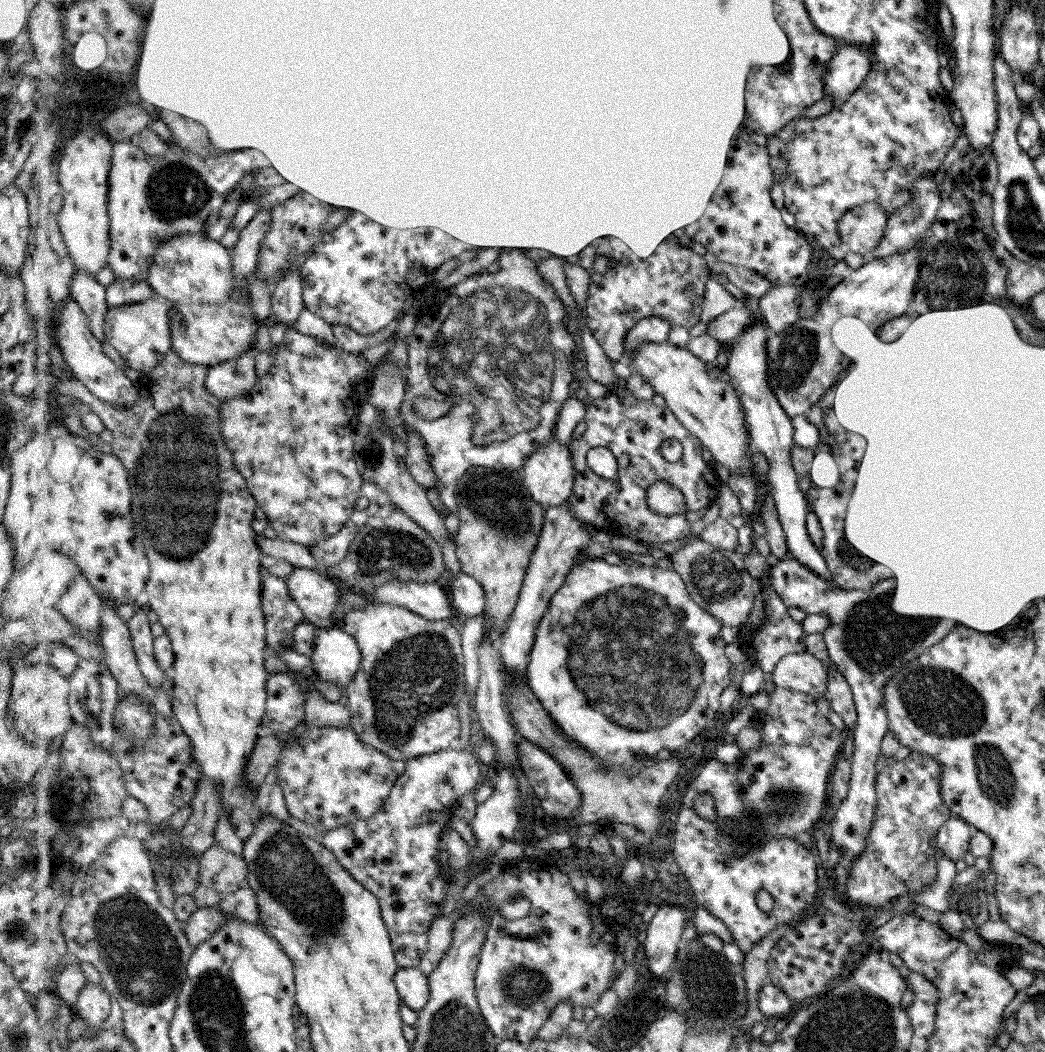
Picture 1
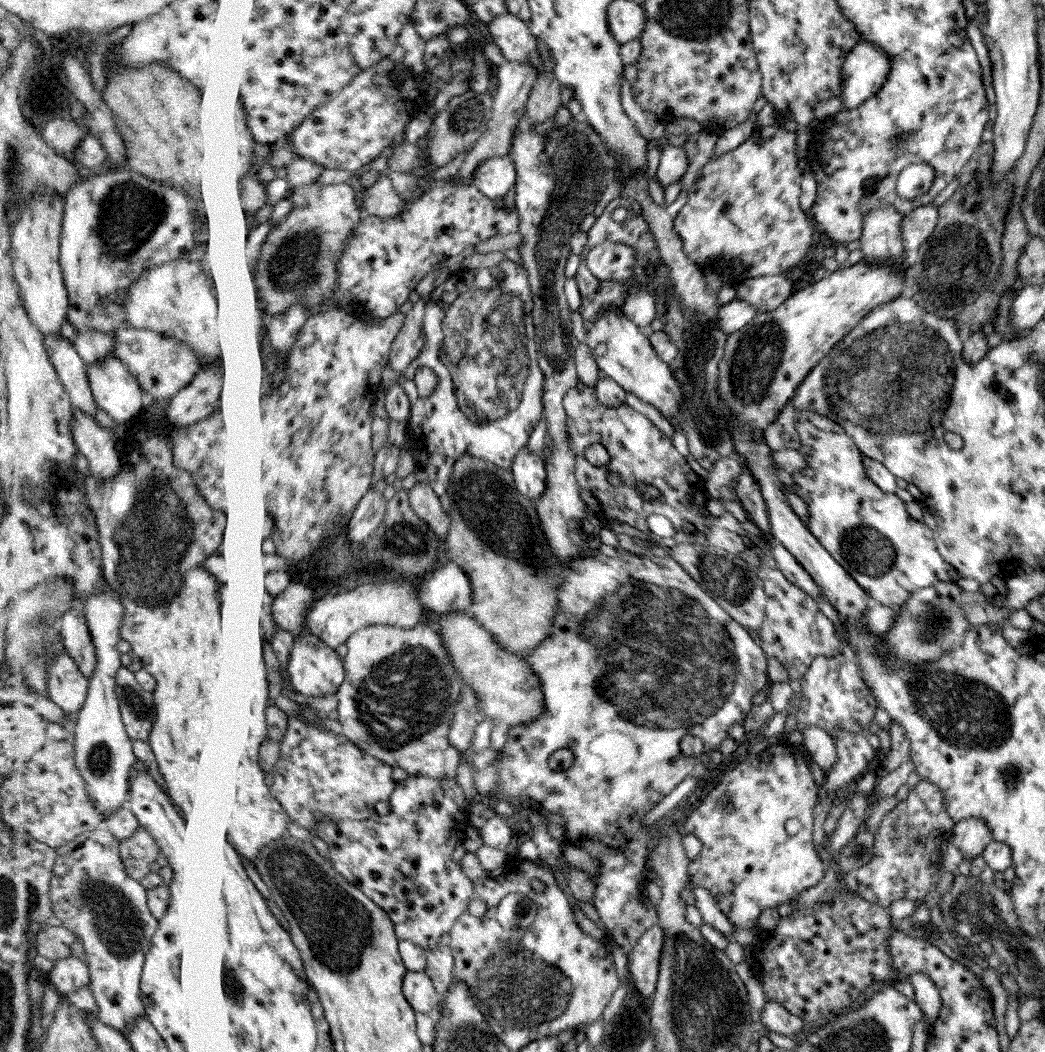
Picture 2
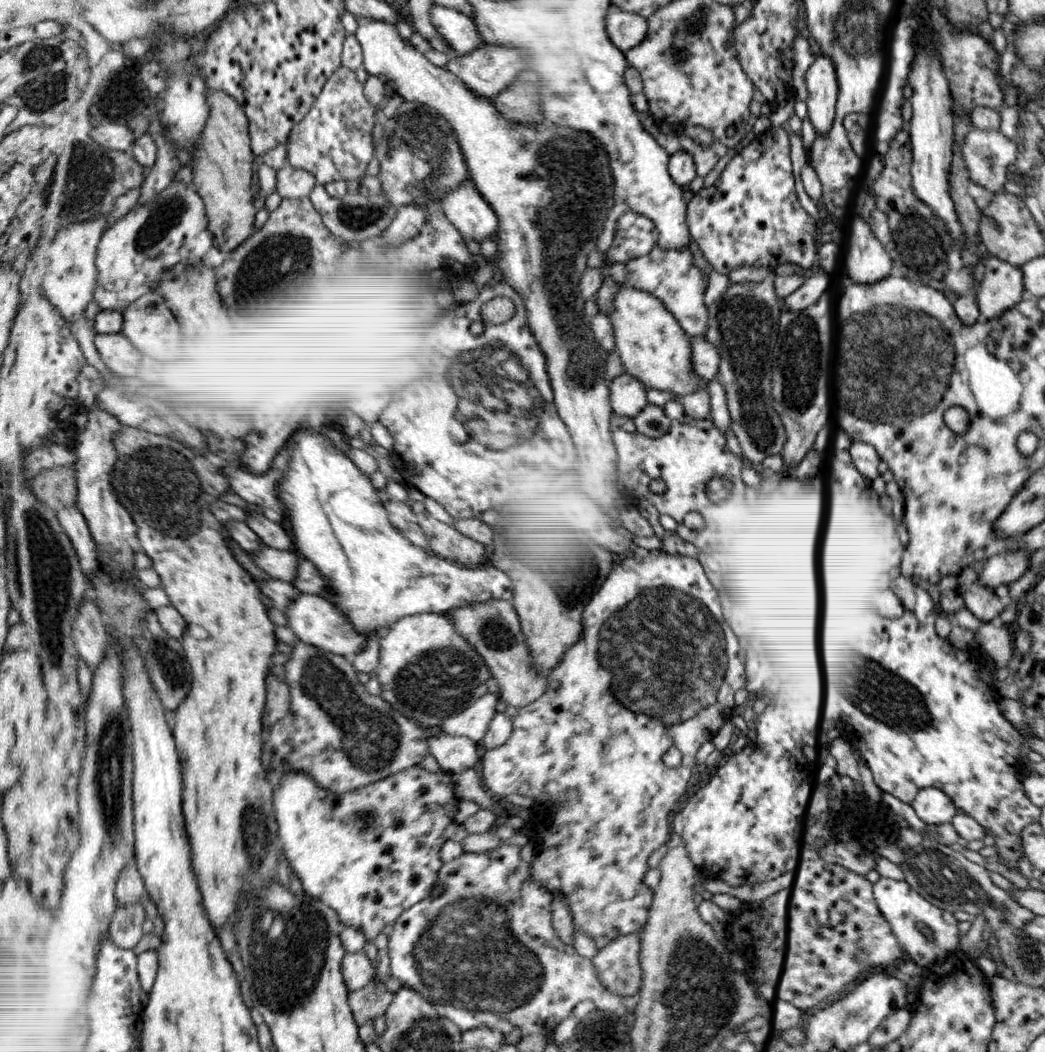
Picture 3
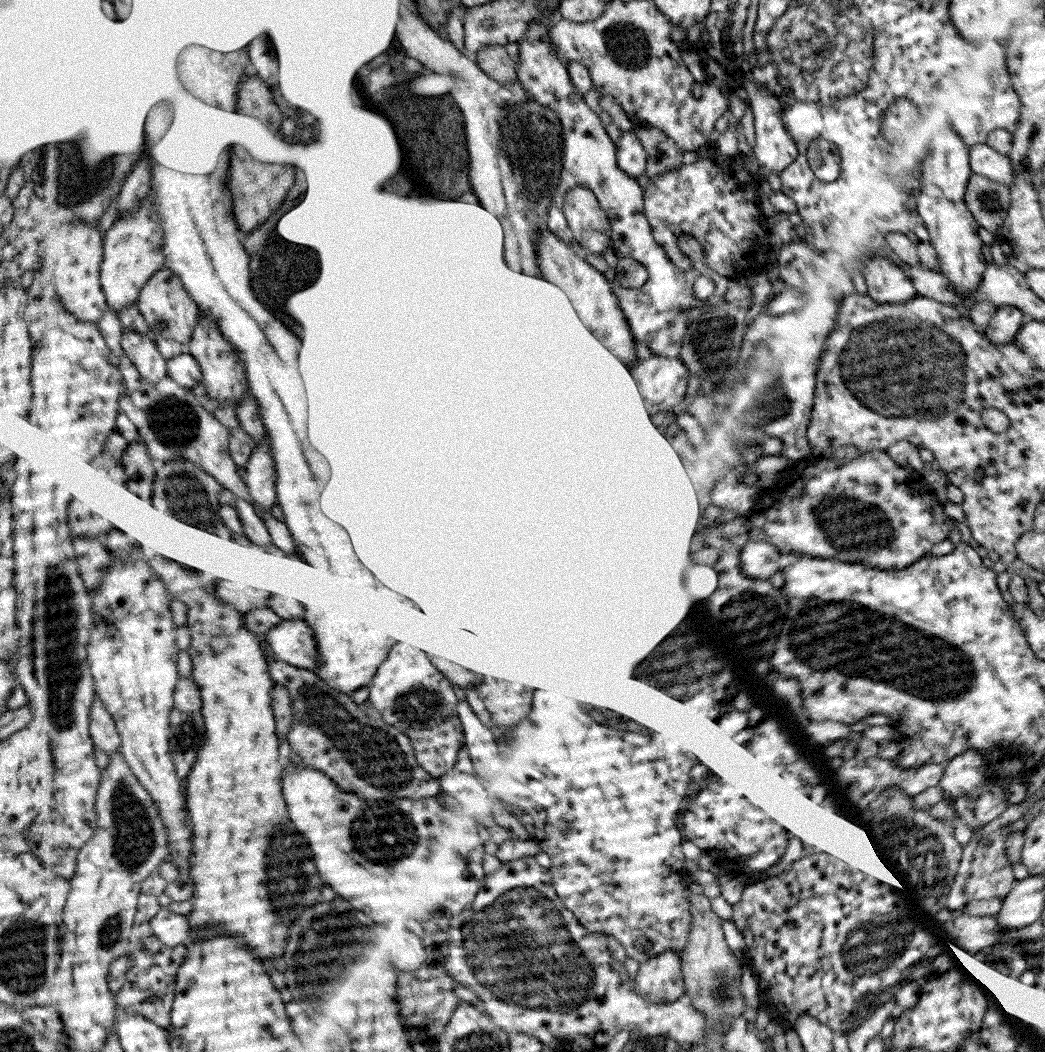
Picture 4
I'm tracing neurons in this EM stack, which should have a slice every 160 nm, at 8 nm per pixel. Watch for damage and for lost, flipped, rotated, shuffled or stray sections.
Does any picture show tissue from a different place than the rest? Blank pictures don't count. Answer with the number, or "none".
none

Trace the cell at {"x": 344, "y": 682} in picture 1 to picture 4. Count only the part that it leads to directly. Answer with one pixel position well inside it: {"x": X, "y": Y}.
{"x": 294, "y": 642}

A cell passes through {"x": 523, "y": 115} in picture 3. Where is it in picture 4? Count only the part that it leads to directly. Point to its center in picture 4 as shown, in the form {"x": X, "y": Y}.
{"x": 499, "y": 64}

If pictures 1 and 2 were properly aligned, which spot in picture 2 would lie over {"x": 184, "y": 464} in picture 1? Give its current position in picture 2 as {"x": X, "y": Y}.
{"x": 159, "y": 501}

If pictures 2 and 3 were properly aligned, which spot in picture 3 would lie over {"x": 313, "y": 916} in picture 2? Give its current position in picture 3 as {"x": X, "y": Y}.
{"x": 265, "y": 937}

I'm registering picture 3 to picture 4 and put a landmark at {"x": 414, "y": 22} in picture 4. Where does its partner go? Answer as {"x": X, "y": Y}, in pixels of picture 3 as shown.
{"x": 400, "y": 55}

